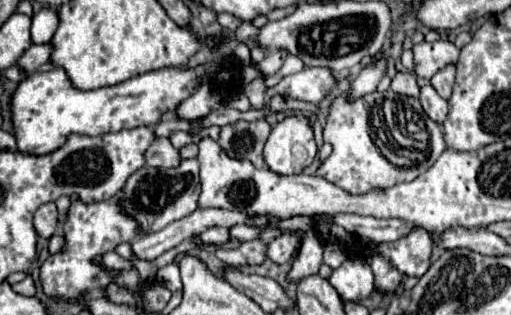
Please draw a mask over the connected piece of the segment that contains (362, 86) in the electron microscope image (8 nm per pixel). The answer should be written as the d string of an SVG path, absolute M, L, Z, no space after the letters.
M378 57L374 67L368 65L358 73L358 77L352 83L352 89L348 91L350 97L364 97L364 95L376 91L376 85L384 73L386 73L386 57Z

